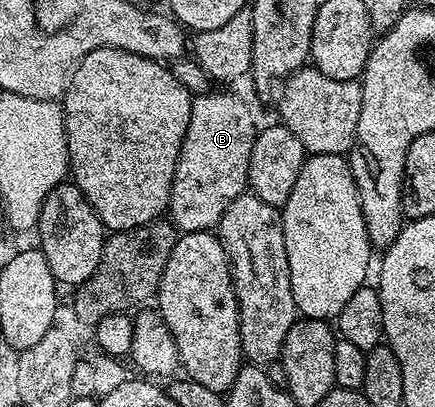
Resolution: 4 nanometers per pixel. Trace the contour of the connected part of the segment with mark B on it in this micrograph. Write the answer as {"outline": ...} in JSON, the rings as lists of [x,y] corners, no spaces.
{"outline":[[[209,91],[195,96],[190,102],[188,131],[180,147],[176,171],[170,188],[168,217],[179,234],[205,233],[213,230],[228,211],[228,207],[240,194],[247,192],[248,159],[252,155],[252,143],[256,136],[256,124],[250,109],[234,93]]]}

